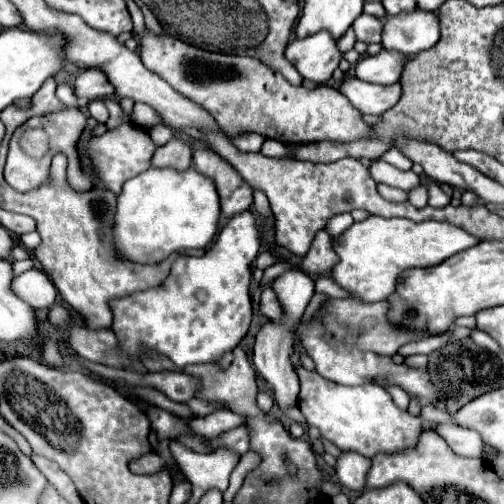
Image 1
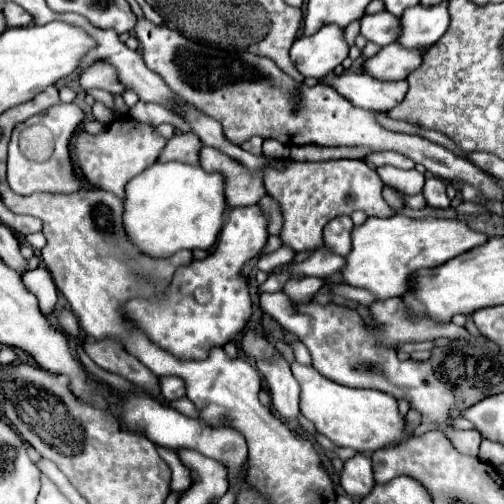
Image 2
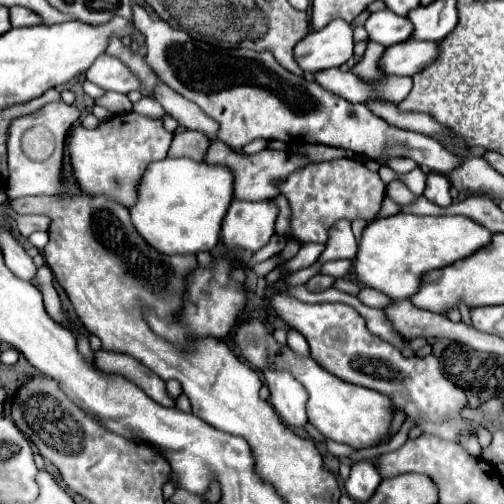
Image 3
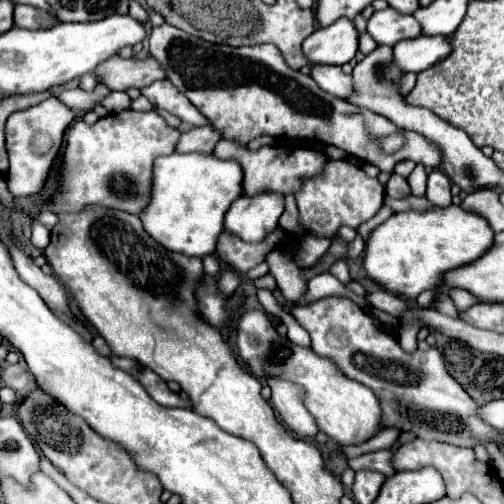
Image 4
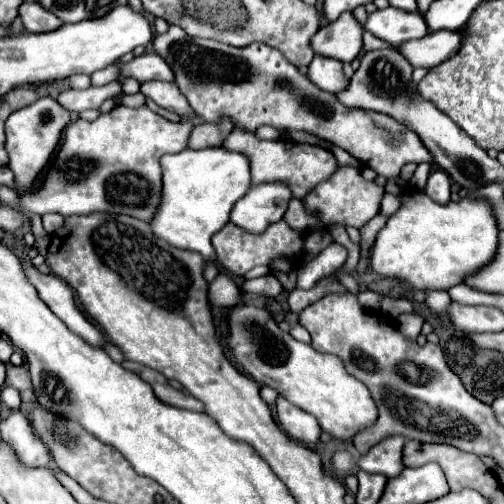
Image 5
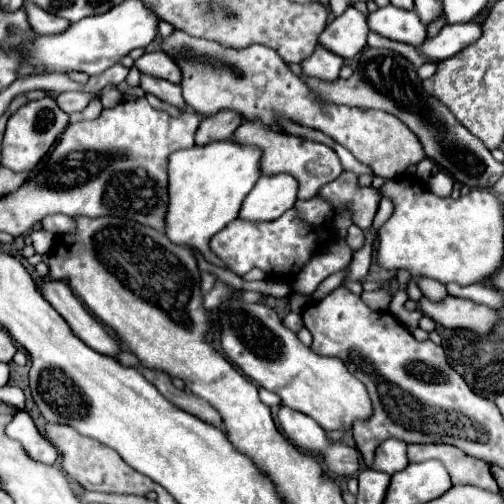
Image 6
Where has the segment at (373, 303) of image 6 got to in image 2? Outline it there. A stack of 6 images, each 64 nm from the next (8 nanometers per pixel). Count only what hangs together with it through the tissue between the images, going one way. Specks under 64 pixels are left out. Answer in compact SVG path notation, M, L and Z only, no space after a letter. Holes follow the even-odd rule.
M303 277L300 280L288 280L282 288L282 292L294 302L294 304L308 304L310 298L324 286L322 278Z

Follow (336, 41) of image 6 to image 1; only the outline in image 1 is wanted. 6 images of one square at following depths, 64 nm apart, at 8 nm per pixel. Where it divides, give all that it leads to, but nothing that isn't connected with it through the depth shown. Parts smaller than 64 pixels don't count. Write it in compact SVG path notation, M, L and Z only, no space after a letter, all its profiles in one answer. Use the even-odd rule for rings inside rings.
M318 32L304 40L290 42L284 56L304 80L312 80L316 84L328 82L342 58L336 48L336 40L328 32Z

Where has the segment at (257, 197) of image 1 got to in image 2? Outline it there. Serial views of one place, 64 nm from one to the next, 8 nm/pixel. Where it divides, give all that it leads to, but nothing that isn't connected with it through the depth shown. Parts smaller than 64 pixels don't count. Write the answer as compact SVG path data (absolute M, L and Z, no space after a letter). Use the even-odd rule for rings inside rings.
M262 196L258 206L262 208L264 216L268 219L268 232L271 236L278 236L280 234L280 228L282 228L282 214L280 214L280 208L278 204L270 198L270 196Z

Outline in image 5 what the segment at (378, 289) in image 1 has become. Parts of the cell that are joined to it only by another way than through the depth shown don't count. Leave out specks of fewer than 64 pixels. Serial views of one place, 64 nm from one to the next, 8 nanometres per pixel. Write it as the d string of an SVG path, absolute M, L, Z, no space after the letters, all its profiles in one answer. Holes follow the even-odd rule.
M410 192L402 194L402 206L392 214L386 226L378 232L376 242L370 250L370 268L386 278L404 282L410 290L448 290L464 280L464 276L482 268L496 254L498 246L498 228L494 212L488 202L470 200L468 196L460 202L448 202L446 206L436 204L426 194Z

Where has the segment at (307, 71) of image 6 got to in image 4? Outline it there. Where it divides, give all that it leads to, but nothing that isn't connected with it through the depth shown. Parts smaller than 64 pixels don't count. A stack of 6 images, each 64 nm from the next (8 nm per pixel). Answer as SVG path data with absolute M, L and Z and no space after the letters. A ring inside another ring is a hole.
M316 66L312 68L312 78L316 78L316 84L320 84L320 88L324 88L332 96L350 98L354 94L352 76L344 74L340 66Z

